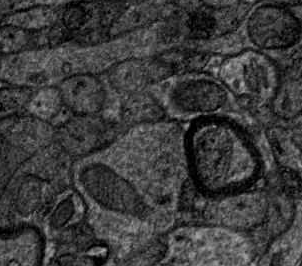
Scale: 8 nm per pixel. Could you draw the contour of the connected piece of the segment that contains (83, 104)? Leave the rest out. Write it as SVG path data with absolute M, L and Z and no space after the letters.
M75 75L63 80L57 87L63 104L75 115L99 115L105 95L96 76Z

